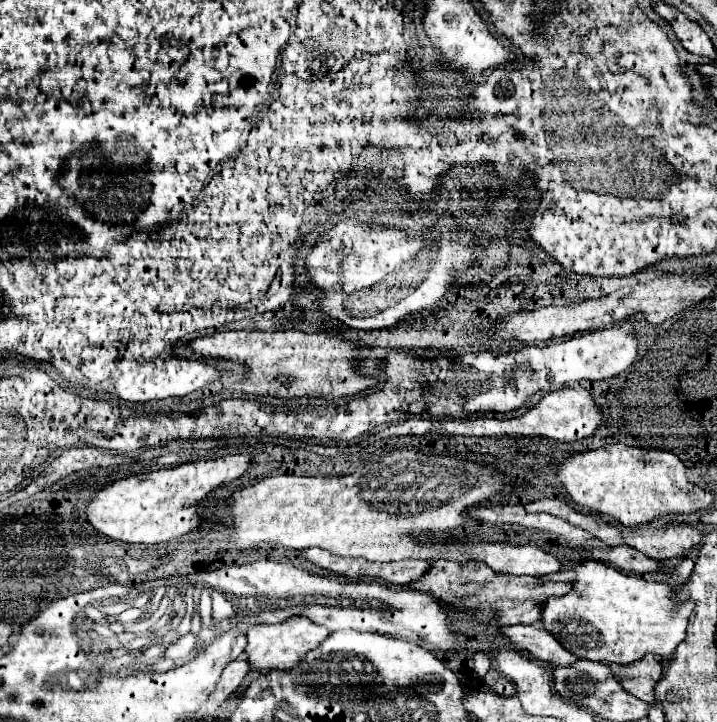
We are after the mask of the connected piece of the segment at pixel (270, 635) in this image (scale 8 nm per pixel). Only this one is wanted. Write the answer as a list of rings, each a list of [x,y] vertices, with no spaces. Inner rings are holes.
[[[292,617],[288,623],[280,623],[280,625],[256,625],[246,633],[248,665],[256,671],[292,669],[292,667],[296,667],[296,663],[300,663],[300,659],[308,651],[316,649],[328,637],[328,633],[330,633],[328,629],[308,621],[304,617]]]

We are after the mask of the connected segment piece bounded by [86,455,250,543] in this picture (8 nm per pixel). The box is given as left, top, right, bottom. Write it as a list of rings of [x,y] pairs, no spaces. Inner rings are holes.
[[[226,455],[212,461],[192,461],[172,469],[158,469],[148,475],[116,479],[90,497],[86,505],[88,523],[96,533],[124,543],[162,543],[188,535],[200,525],[196,501],[210,489],[242,477],[248,465],[250,457],[246,455]]]

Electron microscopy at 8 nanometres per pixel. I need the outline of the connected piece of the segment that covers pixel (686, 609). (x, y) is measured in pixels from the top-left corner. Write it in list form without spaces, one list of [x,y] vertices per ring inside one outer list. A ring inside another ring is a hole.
[[[580,559],[572,565],[572,591],[562,597],[550,597],[542,603],[540,623],[560,645],[580,659],[628,665],[652,653],[670,659],[684,639],[688,617],[694,609],[690,599],[674,601],[674,589],[666,583],[630,577],[614,567],[594,559]],[[672,609],[678,609],[672,613]]]

